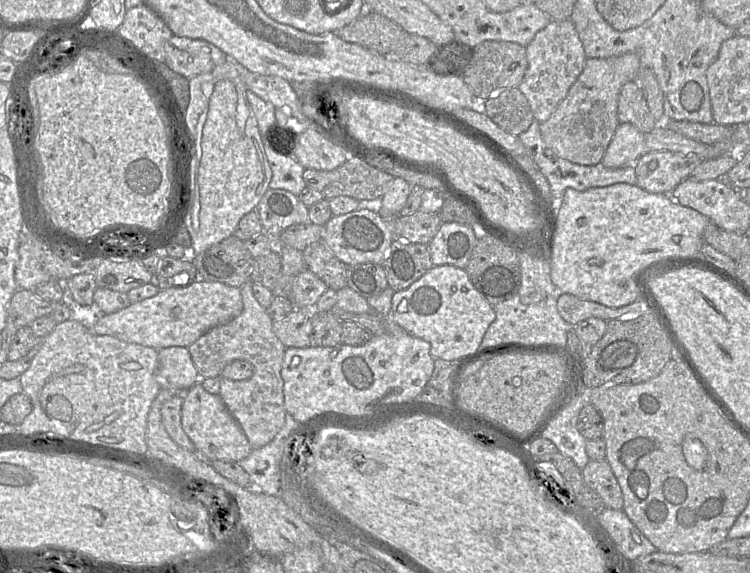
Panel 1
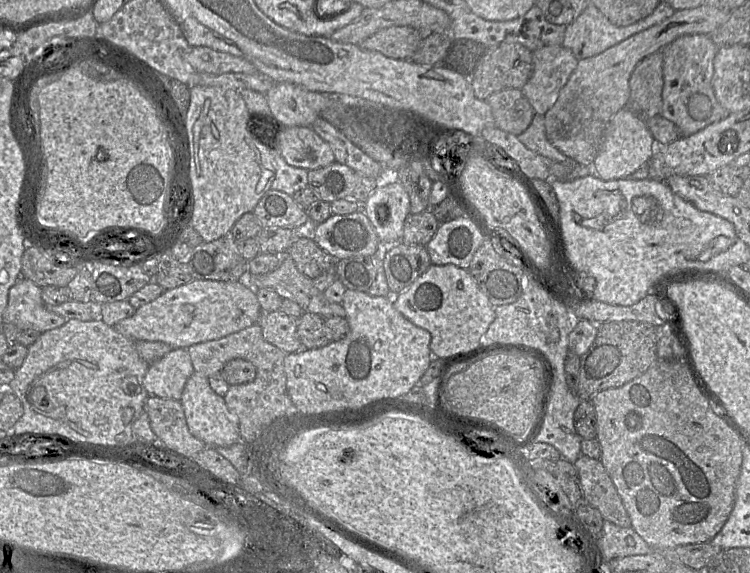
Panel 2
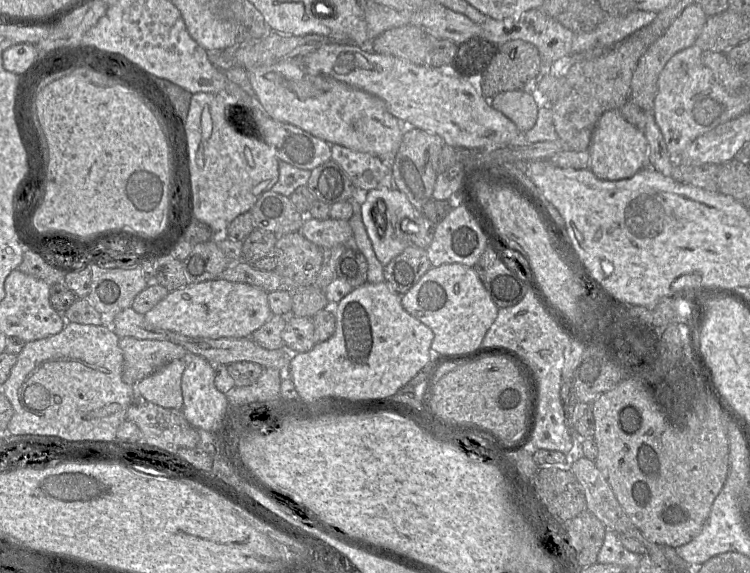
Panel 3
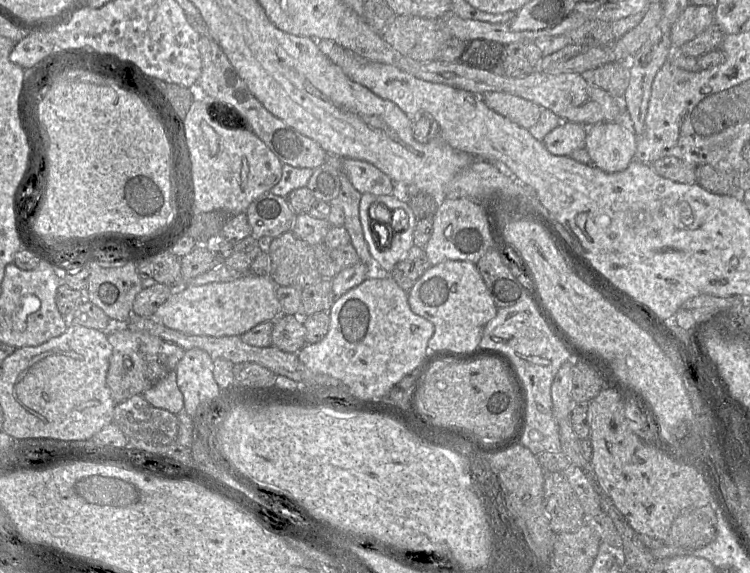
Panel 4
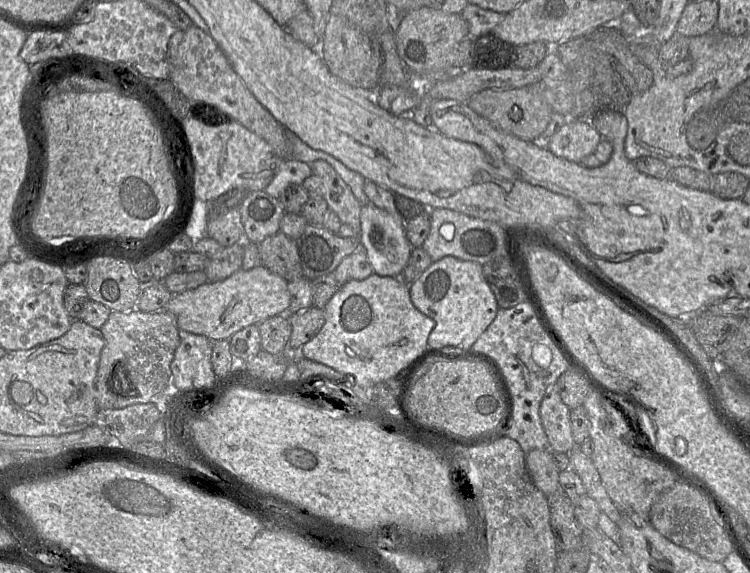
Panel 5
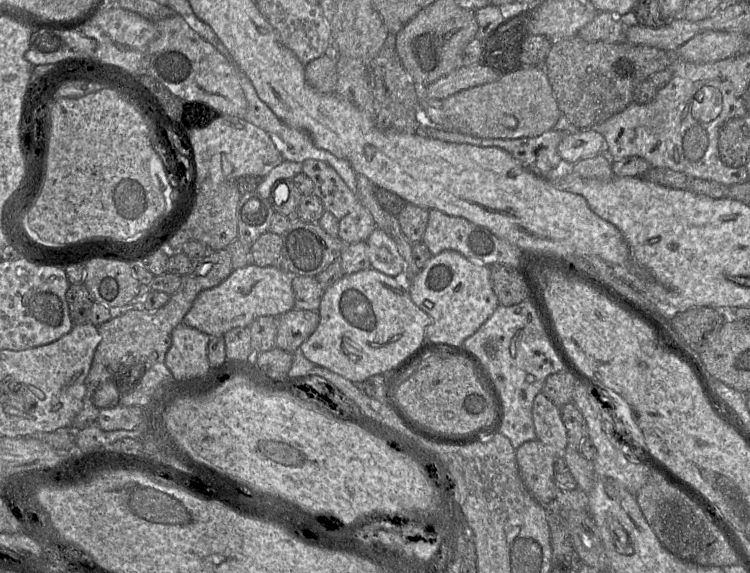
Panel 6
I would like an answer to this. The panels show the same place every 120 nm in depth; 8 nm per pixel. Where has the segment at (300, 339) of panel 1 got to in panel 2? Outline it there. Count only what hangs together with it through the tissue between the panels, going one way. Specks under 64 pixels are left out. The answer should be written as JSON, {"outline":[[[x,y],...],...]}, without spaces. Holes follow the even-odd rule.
{"outline":[[[261,309],[258,323],[264,340],[289,354],[302,349],[297,335],[297,319],[281,311],[263,312]]]}

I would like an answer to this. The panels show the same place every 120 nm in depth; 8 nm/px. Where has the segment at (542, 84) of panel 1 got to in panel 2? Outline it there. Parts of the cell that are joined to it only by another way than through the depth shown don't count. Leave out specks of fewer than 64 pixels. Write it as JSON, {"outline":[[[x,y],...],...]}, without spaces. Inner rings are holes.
{"outline":[[[563,45],[544,46],[532,54],[533,72],[521,91],[534,112],[545,115],[556,102],[578,60]]]}

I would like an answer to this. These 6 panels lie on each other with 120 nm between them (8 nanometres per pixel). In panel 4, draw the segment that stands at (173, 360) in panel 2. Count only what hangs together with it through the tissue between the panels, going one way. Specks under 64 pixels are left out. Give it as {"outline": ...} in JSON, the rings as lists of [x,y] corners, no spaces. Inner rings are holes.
{"outline":[[[176,371],[169,372],[162,380],[141,394],[153,407],[174,415],[183,412],[184,399],[177,385]]]}

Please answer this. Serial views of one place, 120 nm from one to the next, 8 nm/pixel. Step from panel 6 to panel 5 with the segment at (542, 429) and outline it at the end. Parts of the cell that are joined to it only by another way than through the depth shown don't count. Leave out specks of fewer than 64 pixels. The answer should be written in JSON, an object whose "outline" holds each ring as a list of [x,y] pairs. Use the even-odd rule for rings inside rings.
{"outline":[[[550,384],[540,405],[540,417],[553,452],[570,453],[575,444],[570,420],[571,408],[561,399],[557,384]]]}

